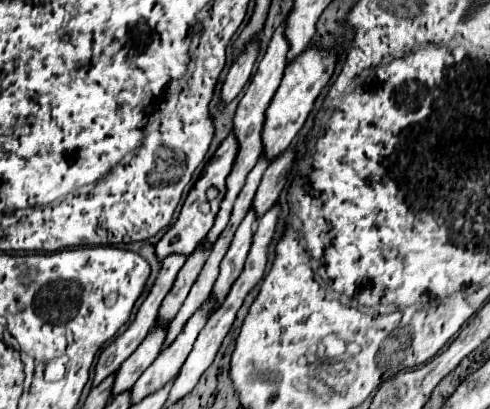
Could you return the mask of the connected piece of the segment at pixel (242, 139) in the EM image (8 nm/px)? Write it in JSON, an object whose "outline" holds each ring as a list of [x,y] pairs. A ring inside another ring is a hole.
{"outline":[[[286,20],[276,28],[276,32],[274,32],[274,36],[272,36],[272,40],[270,40],[270,44],[268,44],[268,50],[266,50],[264,58],[260,60],[258,70],[256,70],[256,74],[250,78],[250,84],[248,84],[248,88],[246,88],[246,94],[242,96],[242,100],[240,100],[240,104],[238,104],[236,116],[234,116],[234,132],[236,132],[236,138],[238,138],[238,142],[240,142],[240,154],[236,156],[234,168],[232,168],[232,172],[230,172],[230,176],[228,176],[228,182],[226,182],[228,190],[226,190],[226,196],[224,196],[224,200],[222,200],[220,212],[218,212],[218,216],[216,216],[216,222],[214,222],[214,226],[212,226],[210,234],[208,234],[212,240],[216,240],[216,238],[220,236],[220,232],[226,228],[226,224],[228,224],[228,220],[230,220],[230,212],[232,212],[234,200],[236,200],[238,192],[242,190],[248,172],[254,168],[254,164],[258,162],[258,158],[260,158],[260,154],[262,154],[262,150],[264,150],[264,144],[262,144],[262,128],[264,128],[264,120],[266,120],[266,110],[268,110],[270,100],[272,100],[272,96],[276,94],[276,90],[278,90],[278,86],[280,86],[280,82],[282,82],[284,68],[286,68],[286,62],[288,62],[286,54],[288,54],[288,50],[290,50],[290,44],[288,44],[288,38],[286,38],[284,30],[286,30]]]}

